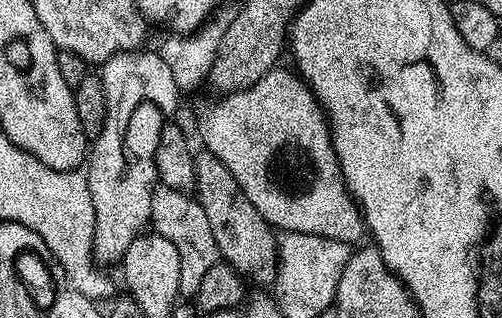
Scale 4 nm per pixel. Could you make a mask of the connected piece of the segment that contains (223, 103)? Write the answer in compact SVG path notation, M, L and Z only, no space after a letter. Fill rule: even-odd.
M282 68L270 69L246 89L235 89L233 93L219 96L219 101L212 102L203 111L198 121L198 133L206 144L203 145L205 152L216 155L216 159L220 159L220 163L232 171L232 179L236 179L240 191L244 191L248 203L260 211L271 227L288 233L320 235L324 239L354 243L364 233L364 222L342 178L330 138L326 110L305 81L289 68Z

